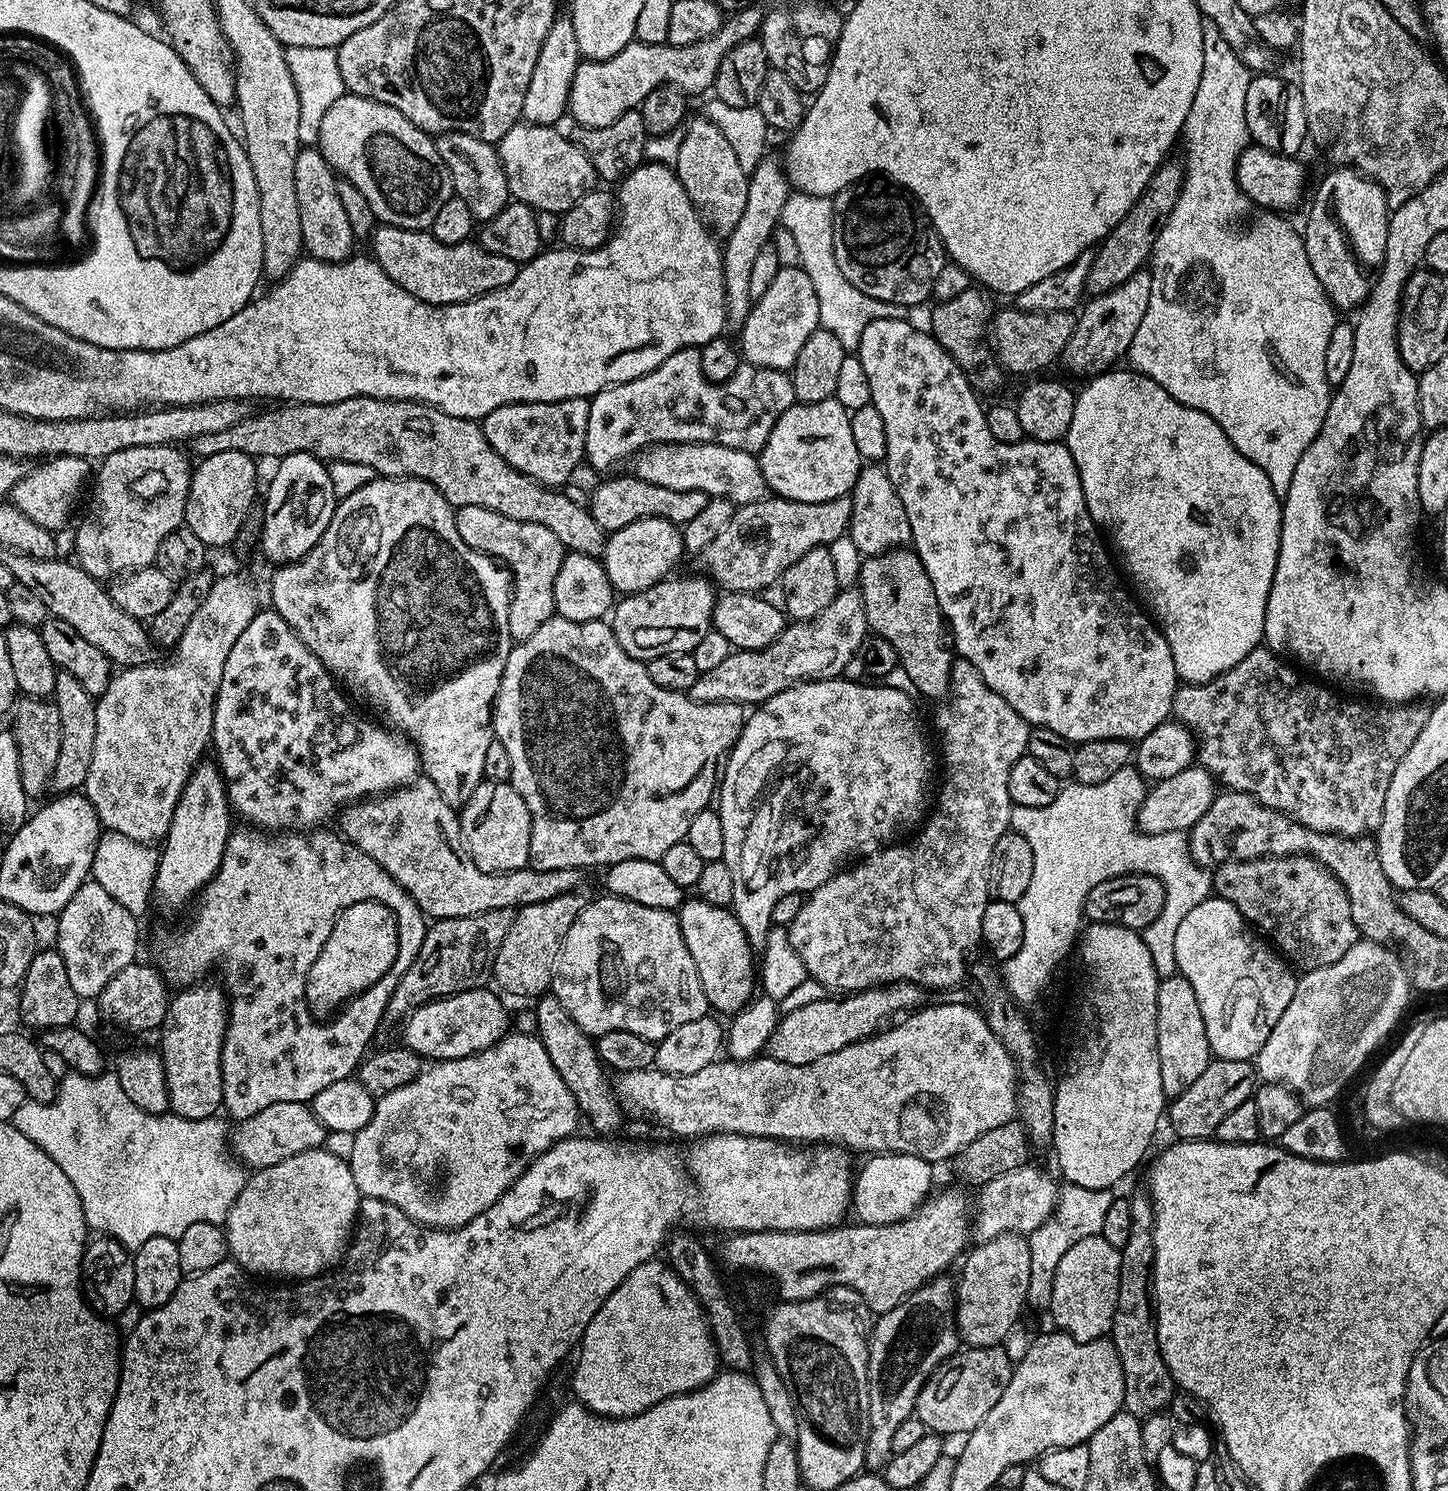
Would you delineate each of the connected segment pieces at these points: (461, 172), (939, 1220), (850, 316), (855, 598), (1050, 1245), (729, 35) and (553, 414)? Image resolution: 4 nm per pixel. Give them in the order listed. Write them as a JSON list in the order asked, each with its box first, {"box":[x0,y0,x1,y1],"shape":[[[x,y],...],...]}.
[{"box":[435,132,510,221],"shape":[[[441,132],[435,137],[435,141],[438,154],[442,162],[446,162],[452,176],[453,193],[462,198],[466,206],[470,206],[473,221],[494,219],[510,203],[499,151],[493,145],[482,142],[482,138],[474,138],[474,134],[465,132]]]},{"box":[724,1188,970,1314],"shape":[[[944,1188],[941,1192],[933,1191],[913,1216],[893,1224],[848,1222],[843,1226],[823,1228],[820,1232],[737,1232],[727,1237],[724,1260],[732,1268],[748,1272],[744,1274],[759,1274],[767,1278],[774,1288],[776,1283],[781,1301],[809,1300],[830,1288],[853,1288],[860,1293],[868,1311],[879,1314],[894,1310],[894,1306],[902,1303],[914,1290],[945,1275],[949,1271],[947,1268],[965,1255],[969,1247],[968,1236],[970,1240],[968,1196],[956,1188]]]},{"box":[780,191,905,350],"shape":[[[789,191],[786,206],[782,206],[780,224],[788,231],[796,247],[799,268],[810,278],[814,294],[818,294],[820,327],[830,330],[845,350],[859,349],[862,330],[866,330],[870,322],[878,322],[878,318],[905,319],[905,305],[882,302],[878,298],[870,298],[870,294],[862,294],[862,290],[846,282],[846,274],[838,270],[838,262],[834,262],[834,210],[829,197]]]},{"box":[687,587,870,706],"shape":[[[845,587],[836,593],[834,602],[822,610],[812,620],[797,620],[785,627],[777,640],[762,650],[739,650],[729,651],[729,656],[724,656],[713,668],[705,667],[699,678],[690,686],[687,695],[698,702],[707,704],[743,704],[745,706],[759,706],[766,701],[772,700],[774,694],[782,694],[795,684],[803,684],[809,680],[835,680],[841,675],[840,672],[851,660],[857,659],[858,653],[864,647],[864,641],[868,639],[870,629],[866,622],[866,610],[855,587]]]},{"box":[1027,1183,1115,1309],"shape":[[[1065,1183],[1058,1192],[1056,1209],[1051,1220],[1028,1234],[1030,1246],[1030,1283],[1027,1291],[1029,1307],[1047,1309],[1052,1303],[1054,1274],[1062,1255],[1082,1238],[1099,1236],[1103,1219],[1115,1200],[1111,1189],[1087,1190],[1086,1187]]]},{"box":[568,6,762,127],"shape":[[[753,6],[729,15],[725,19],[724,25],[710,39],[694,42],[690,46],[678,46],[676,48],[670,43],[641,44],[633,42],[627,44],[622,50],[618,50],[618,54],[614,54],[614,58],[609,60],[584,60],[576,68],[576,73],[570,86],[570,94],[568,95],[568,112],[570,116],[573,116],[576,119],[574,120],[575,123],[582,127],[610,126],[615,119],[621,118],[622,114],[626,114],[627,111],[639,109],[640,103],[646,98],[646,94],[650,94],[650,90],[654,90],[663,84],[674,84],[685,94],[704,92],[707,88],[709,91],[716,83],[718,66],[722,64],[722,58],[726,58],[728,51],[734,46],[738,46],[738,42],[753,39],[759,33],[762,12],[758,8]]]},{"box":[482,396,590,489],"shape":[[[586,396],[558,402],[522,402],[498,406],[482,421],[486,442],[514,470],[537,480],[545,488],[559,489],[585,459],[586,426],[590,423],[590,399]]]}]

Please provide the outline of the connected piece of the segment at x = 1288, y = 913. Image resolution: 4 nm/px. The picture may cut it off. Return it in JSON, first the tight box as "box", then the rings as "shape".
{"box":[1212,856,1357,973],"shape":[[[1312,856],[1227,860],[1215,869],[1212,887],[1215,895],[1236,907],[1253,929],[1272,932],[1271,943],[1301,973],[1338,962],[1357,942],[1350,898],[1346,898],[1342,882]]]}

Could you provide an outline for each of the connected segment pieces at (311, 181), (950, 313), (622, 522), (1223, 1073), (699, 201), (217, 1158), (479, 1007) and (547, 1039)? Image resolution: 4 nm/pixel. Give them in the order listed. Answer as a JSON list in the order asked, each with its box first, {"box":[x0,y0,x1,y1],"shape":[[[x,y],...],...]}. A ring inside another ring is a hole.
[{"box":[294,146,357,262],"shape":[[[316,146],[301,147],[298,158],[294,158],[294,190],[298,193],[298,218],[302,222],[303,251],[311,259],[322,262],[342,262],[353,255],[352,244],[357,243],[356,235],[350,230],[350,221],[342,207],[342,198],[338,198],[337,173],[326,162],[326,158]]]},{"box":[930,286,1006,393],"shape":[[[971,286],[949,300],[941,300],[932,312],[930,331],[938,343],[958,362],[977,393],[996,392],[1004,384],[1006,373],[986,339],[994,315],[993,293],[983,286]]]},{"box":[588,474,709,533],"shape":[[[627,474],[614,481],[602,483],[592,494],[588,509],[601,529],[607,533],[614,533],[630,522],[644,517],[664,517],[678,525],[694,518],[706,506],[709,496],[702,491],[674,491],[646,483],[641,479]]]},{"box":[1166,1060,1258,1140],"shape":[[[1218,1060],[1202,1070],[1202,1074],[1186,1089],[1182,1095],[1175,1097],[1167,1105],[1166,1120],[1172,1123],[1175,1134],[1182,1140],[1206,1140],[1215,1133],[1218,1122],[1242,1106],[1242,1102],[1253,1099],[1258,1087],[1258,1073],[1252,1060]]]},{"box":[674,114,749,218],"shape":[[[700,114],[697,120],[691,120],[682,128],[684,137],[674,165],[677,178],[692,203],[705,217],[711,218],[719,212],[739,214],[746,210],[749,173],[742,170],[742,165],[738,163],[738,152],[734,146],[730,146],[730,142],[726,142],[726,134],[722,134],[722,130],[718,130],[718,126],[714,126],[707,115]]]},{"box":[10,1070,249,1250],"shape":[[[105,1070],[98,1076],[84,1076],[80,1072],[69,1071],[67,1078],[57,1083],[56,1096],[50,1103],[43,1104],[37,1100],[27,1100],[14,1114],[10,1123],[18,1130],[22,1130],[22,1134],[26,1134],[26,1138],[30,1138],[30,1142],[34,1142],[34,1146],[46,1150],[46,1154],[50,1154],[50,1158],[54,1158],[54,1162],[58,1162],[62,1174],[66,1174],[66,1178],[70,1178],[70,1183],[78,1192],[78,1198],[82,1204],[89,1229],[93,1233],[103,1234],[105,1237],[118,1241],[129,1250],[140,1248],[142,1242],[147,1242],[150,1238],[158,1238],[159,1236],[179,1238],[182,1230],[194,1226],[194,1222],[223,1225],[224,1220],[230,1214],[230,1206],[234,1206],[234,1198],[238,1198],[242,1186],[249,1178],[245,1165],[234,1158],[229,1145],[226,1143],[226,1128],[224,1132],[224,1124],[220,1118],[187,1120],[175,1114],[155,1116],[146,1110],[138,1110],[138,1106],[134,1106],[134,1102],[130,1102],[130,1098],[126,1098],[126,1093],[122,1090],[115,1071],[112,1070]]]},{"box":[403,987,509,1062],"shape":[[[487,987],[471,988],[413,1008],[403,1021],[403,1043],[428,1062],[457,1060],[494,1046],[509,1031],[508,1012],[501,997]]]},{"box":[535,994,626,1138],"shape":[[[545,994],[535,1001],[536,1028],[535,1035],[540,1037],[542,1046],[546,1046],[546,1054],[550,1054],[550,1062],[554,1062],[554,1070],[566,1082],[570,1094],[574,1094],[576,1105],[580,1107],[581,1117],[586,1121],[593,1133],[600,1138],[612,1138],[626,1119],[620,1104],[614,1095],[614,1084],[603,1064],[600,1063],[593,1037],[582,1031],[578,1022],[570,1018],[570,1014],[562,1002],[558,1002],[555,994]]]}]

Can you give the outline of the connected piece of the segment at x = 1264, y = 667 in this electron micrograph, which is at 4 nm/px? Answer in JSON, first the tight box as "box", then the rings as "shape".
{"box":[1172,646,1429,836],"shape":[[[1261,646],[1250,654],[1246,654],[1246,658],[1242,658],[1242,662],[1238,662],[1238,666],[1218,674],[1210,682],[1205,684],[1181,683],[1174,694],[1172,716],[1184,727],[1189,728],[1192,735],[1196,737],[1199,767],[1211,772],[1225,789],[1250,794],[1259,804],[1265,804],[1267,808],[1286,813],[1302,826],[1310,826],[1310,830],[1329,832],[1335,836],[1362,836],[1375,833],[1382,822],[1382,814],[1386,806],[1386,790],[1390,786],[1390,778],[1394,778],[1394,770],[1398,770],[1398,762],[1402,762],[1406,750],[1410,750],[1410,746],[1414,746],[1414,738],[1418,738],[1418,734],[1422,734],[1422,726],[1426,726],[1428,721],[1429,705],[1424,702],[1359,704],[1356,700],[1343,700],[1342,697],[1332,693],[1335,691],[1331,687],[1325,686],[1307,675],[1304,677],[1299,674],[1304,675],[1297,671],[1291,663],[1285,662],[1277,656],[1271,648]]]}

